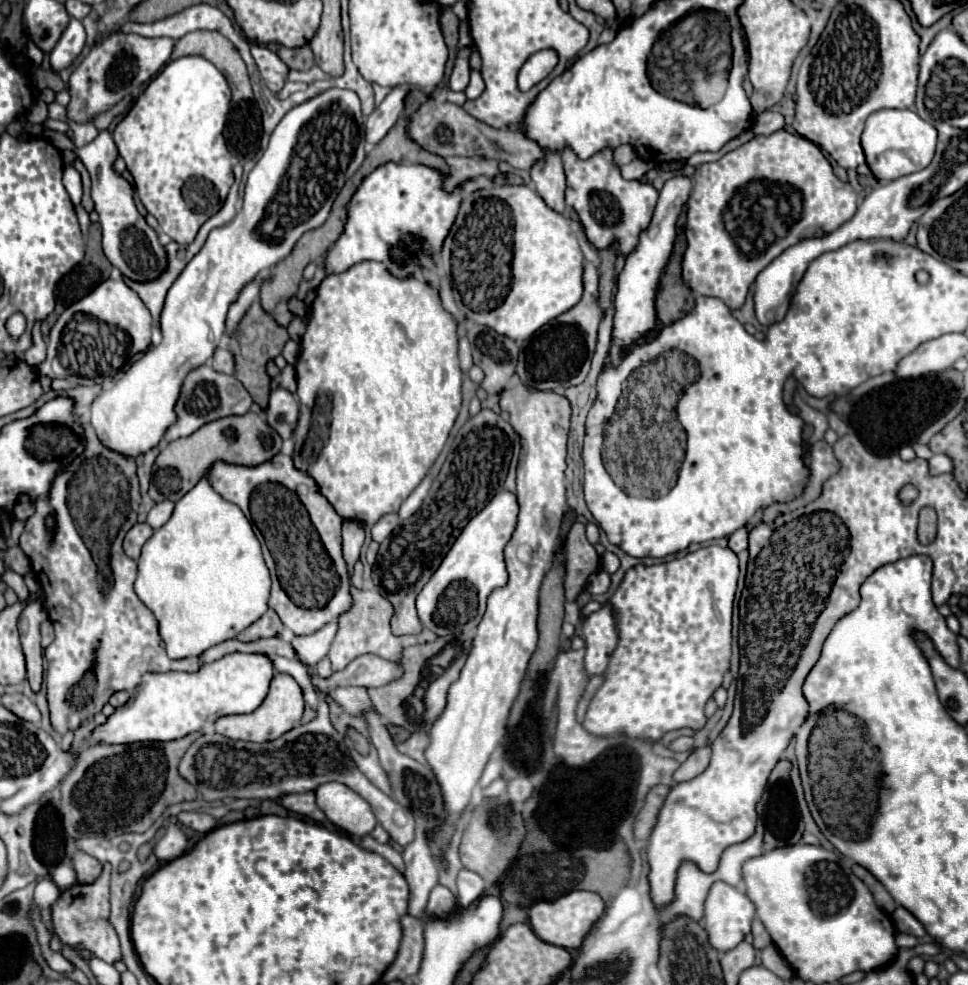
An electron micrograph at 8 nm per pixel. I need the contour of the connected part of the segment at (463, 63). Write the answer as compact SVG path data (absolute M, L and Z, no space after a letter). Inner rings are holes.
M468 47L458 51L456 65L454 65L454 71L452 71L452 77L450 77L450 89L452 91L464 91L468 87L468 81L470 81L468 55L470 55L470 49Z

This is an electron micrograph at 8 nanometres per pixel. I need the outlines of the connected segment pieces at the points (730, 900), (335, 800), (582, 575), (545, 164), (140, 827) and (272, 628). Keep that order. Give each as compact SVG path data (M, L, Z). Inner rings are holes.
M716 881L712 885L708 899L706 899L706 909L704 909L704 929L708 933L710 945L716 951L726 953L726 951L734 949L750 933L752 919L754 919L754 905L742 891L738 891L736 887L728 885L724 881Z
M342 783L320 785L316 789L316 801L326 817L352 837L364 837L376 827L370 803Z
M574 523L570 527L566 541L564 541L564 557L566 557L566 561L564 561L564 567L566 567L566 577L564 577L566 601L574 601L576 595L586 585L588 575L598 571L598 567L600 567L598 553L588 543L582 523Z
M548 153L542 161L538 161L530 169L532 181L536 185L538 195L544 199L544 203L554 209L556 213L564 213L564 191L566 191L566 175L562 169L560 153Z
M192 733L166 743L130 743L110 745L98 743L88 747L76 761L74 769L60 785L64 831L70 837L96 835L114 837L120 833L144 833L170 807L182 801L194 801L196 789L178 777L178 761L182 753L202 733Z
M268 609L258 621L254 621L250 627L246 627L246 629L238 635L238 639L240 639L240 641L254 641L254 639L262 639L262 637L274 637L274 635L278 635L282 629L284 629L284 625L280 623L278 615L276 615L272 609Z

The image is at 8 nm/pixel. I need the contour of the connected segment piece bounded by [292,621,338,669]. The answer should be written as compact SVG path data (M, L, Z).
M332 621L332 623L324 625L320 631L312 633L312 635L294 637L292 647L294 647L294 651L296 651L298 661L300 661L304 667L316 669L316 665L328 655L330 645L332 645L332 641L334 641L334 637L336 637L336 631L338 631L338 623Z

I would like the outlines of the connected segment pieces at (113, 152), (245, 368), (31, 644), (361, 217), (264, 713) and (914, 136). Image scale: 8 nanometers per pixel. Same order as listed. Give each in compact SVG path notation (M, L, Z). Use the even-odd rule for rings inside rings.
M45 129L44 136L60 150L72 150L86 165L90 179L92 179L92 201L94 209L100 215L100 225L102 225L102 245L104 245L104 255L108 261L122 271L122 275L134 279L134 281L148 281L158 277L162 269L166 267L166 251L158 243L156 231L146 223L146 219L138 213L136 203L134 203L134 191L132 185L114 171L114 161L118 159L118 149L112 139L110 131L102 131L92 143L84 147L76 147L65 133L58 133Z
M254 301L250 305L250 309L246 311L246 315L242 317L242 321L238 323L236 331L232 333L230 337L230 343L228 343L228 349L230 353L234 355L234 361L236 361L236 379L246 387L246 391L250 393L250 397L262 407L266 409L268 405L268 395L270 395L270 379L266 375L266 361L278 357L282 353L282 347L284 343L288 341L288 331L280 325L276 325L274 317L268 315L266 311L262 311L260 303Z
M30 603L24 607L18 619L20 641L26 655L26 669L28 681L34 693L42 689L42 645L40 645L40 623L48 619L42 603Z
M384 163L374 169L348 203L348 221L342 235L322 257L326 275L344 273L362 261L378 261L384 263L392 275L400 277L400 269L424 249L436 247L436 251L440 251L462 205L460 187L446 191L446 179L448 173L420 163ZM414 241L418 243L416 247L412 247ZM394 249L404 249L404 253L400 253L404 257L394 259Z
M276 673L264 703L256 711L252 711L248 715L220 717L214 723L214 729L216 729L216 733L222 733L224 737L230 737L234 741L242 739L242 741L266 743L266 741L274 741L274 739L282 737L284 733L288 733L302 719L302 711L304 711L304 699L302 699L302 689L298 687L298 683L290 675Z
M880 109L866 121L862 133L862 149L874 177L880 181L892 181L928 167L934 157L936 139L938 133L934 125L924 121L914 109Z

